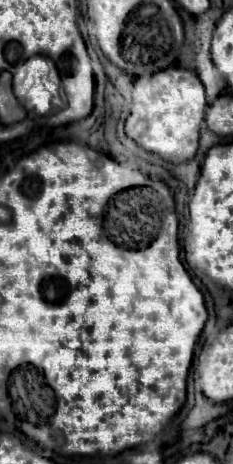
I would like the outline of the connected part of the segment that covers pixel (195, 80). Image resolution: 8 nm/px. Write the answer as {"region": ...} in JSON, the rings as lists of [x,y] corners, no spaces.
{"region":[[[166,68],[148,78],[140,78],[132,90],[132,106],[126,118],[126,136],[162,160],[180,164],[194,158],[198,150],[200,126],[204,122],[206,96],[200,78],[180,68]]]}

